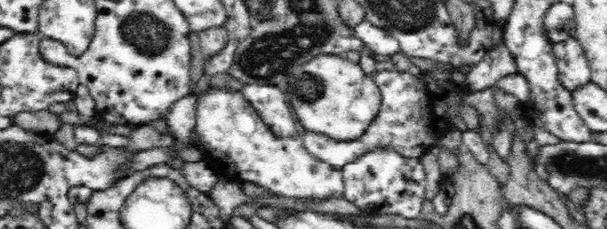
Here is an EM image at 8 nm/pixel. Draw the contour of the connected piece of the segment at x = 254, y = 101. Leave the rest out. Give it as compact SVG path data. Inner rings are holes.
M265 82L245 83L241 91L274 136L289 137L296 134L298 122L288 109L284 93L276 85Z

